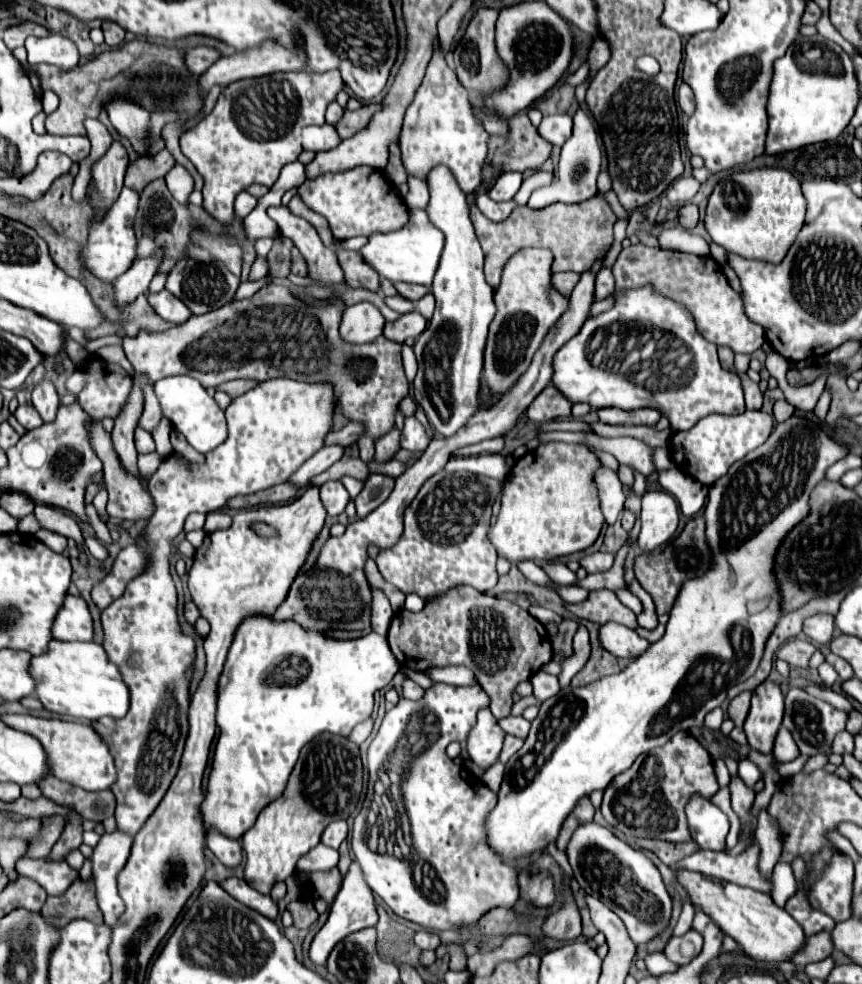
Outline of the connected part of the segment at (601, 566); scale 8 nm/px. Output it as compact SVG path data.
M597 552L597 554L591 554L591 556L583 556L579 560L579 564L589 572L605 572L607 570L607 564L613 564L613 556L611 554L605 554L605 552Z

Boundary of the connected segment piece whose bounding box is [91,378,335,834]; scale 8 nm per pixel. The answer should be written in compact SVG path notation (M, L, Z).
M271 378L259 382L247 394L235 398L227 410L227 440L225 444L217 446L213 452L205 456L205 464L181 464L177 456L169 456L163 460L159 470L147 482L147 490L155 502L155 514L151 516L149 524L137 538L137 544L149 552L149 560L145 570L129 580L123 596L113 600L101 612L101 626L103 626L103 648L109 656L109 662L117 664L123 682L129 688L129 712L123 718L105 716L95 720L91 726L109 746L109 752L115 760L117 780L111 784L111 792L117 798L117 828L129 834L137 834L141 824L151 816L157 808L161 798L165 796L171 780L177 774L179 760L183 754L183 746L189 732L189 700L191 700L191 682L185 676L187 668L195 660L195 642L193 638L181 632L179 616L177 616L177 590L169 574L169 554L171 542L183 530L183 522L187 514L201 512L209 514L227 504L229 498L237 494L253 494L275 484L287 482L297 468L309 460L317 450L325 446L325 436L333 430L333 414L335 414L335 386L331 382L297 382L291 378Z

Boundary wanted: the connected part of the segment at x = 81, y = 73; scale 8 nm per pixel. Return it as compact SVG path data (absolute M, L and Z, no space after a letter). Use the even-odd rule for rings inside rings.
M131 40L125 42L117 50L101 52L99 56L87 60L83 66L75 66L73 70L61 70L57 66L49 64L37 64L31 66L31 70L37 74L41 90L53 90L61 104L59 108L47 116L47 132L49 134L83 134L83 120L85 118L97 118L101 108L113 98L123 96L127 100L133 100L141 104L145 110L175 110L177 120L169 122L161 130L161 138L165 140L165 148L173 154L173 158L187 168L187 172L195 178L195 190L203 188L203 176L195 170L195 166L183 156L179 148L179 136L187 122L201 112L203 98L199 92L199 78L193 76L183 60L183 52L177 48L157 46L147 40Z

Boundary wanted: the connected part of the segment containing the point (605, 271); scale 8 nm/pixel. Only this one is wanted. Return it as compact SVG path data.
M601 268L595 278L595 300L603 300L613 292L613 274L609 268Z

